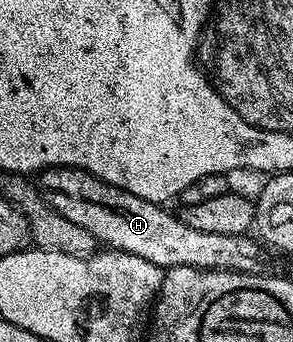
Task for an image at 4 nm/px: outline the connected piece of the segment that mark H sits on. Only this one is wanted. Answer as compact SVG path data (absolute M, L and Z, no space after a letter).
M44 167L37 177L38 187L45 193L47 205L57 210L57 214L69 218L69 222L85 226L85 230L94 234L96 241L103 243L104 240L108 249L132 252L164 270L177 266L229 268L233 272L255 272L258 269L257 250L244 237L193 230L185 226L174 211L166 212L166 207L152 200L142 200L117 186L106 184L84 168Z

